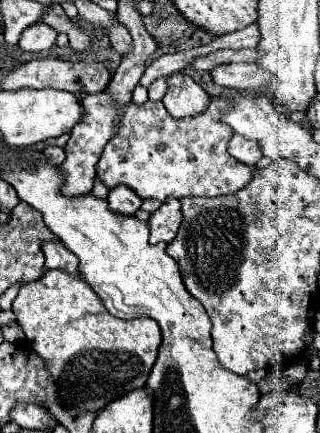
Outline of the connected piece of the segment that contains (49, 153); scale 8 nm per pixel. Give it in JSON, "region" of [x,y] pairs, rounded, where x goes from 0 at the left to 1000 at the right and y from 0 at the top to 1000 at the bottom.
{"region":[[[147,337],[144,344],[131,349],[131,358],[138,358],[138,367],[144,367],[150,376],[163,376],[163,381],[188,381],[188,376],[200,372],[200,344],[194,344],[194,339]]]}

